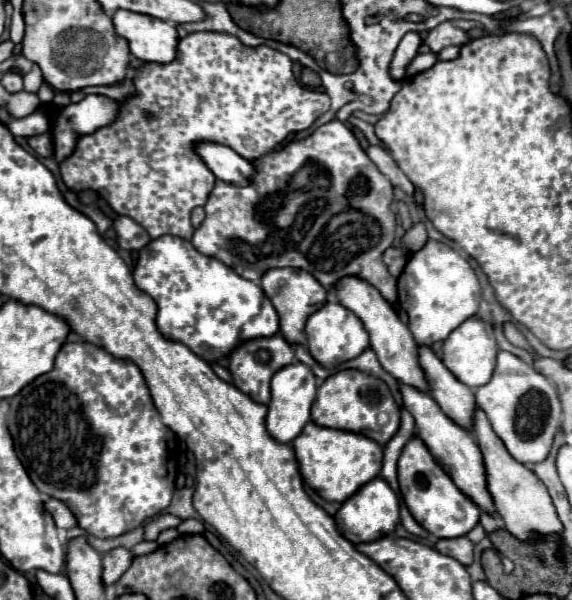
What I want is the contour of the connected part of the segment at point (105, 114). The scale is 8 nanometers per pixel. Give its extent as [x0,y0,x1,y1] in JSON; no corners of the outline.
[40,94,120,162]

